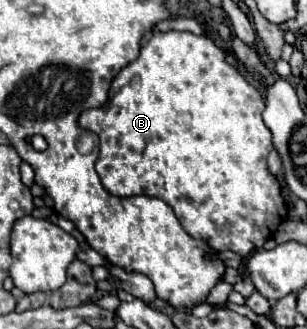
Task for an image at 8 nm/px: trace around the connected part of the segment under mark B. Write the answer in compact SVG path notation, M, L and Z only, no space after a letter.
M167 31L155 33L141 47L141 55L113 79L109 101L99 109L83 111L79 123L99 135L101 157L97 159L97 173L109 193L119 197L141 193L157 197L171 205L191 237L205 239L213 249L231 249L247 257L259 251L279 223L287 219L281 183L267 167L273 139L261 119L263 107L263 93L227 63L223 49L211 37Z

